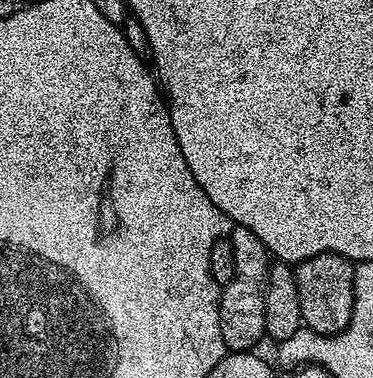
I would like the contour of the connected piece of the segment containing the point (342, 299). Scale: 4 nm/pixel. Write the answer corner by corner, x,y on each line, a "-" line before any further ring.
320,252
296,265
301,323
304,327
324,336
335,336
349,325
355,298
354,267
354,261
334,252

